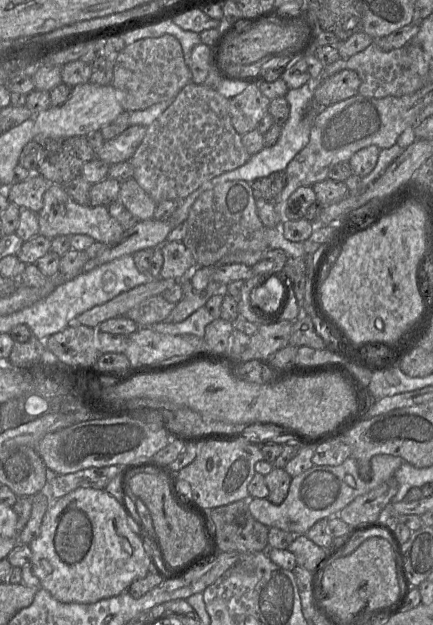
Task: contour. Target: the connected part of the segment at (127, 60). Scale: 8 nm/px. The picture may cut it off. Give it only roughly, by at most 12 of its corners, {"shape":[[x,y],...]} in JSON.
{"shape":[[172,35],[126,45],[112,85],[124,111],[192,83]]}

